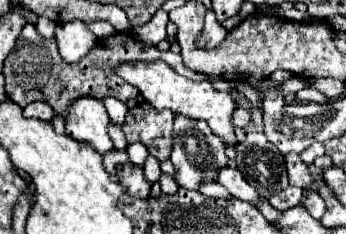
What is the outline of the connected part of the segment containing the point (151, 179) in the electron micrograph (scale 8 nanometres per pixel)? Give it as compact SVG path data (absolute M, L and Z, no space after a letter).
M148 156L146 158L146 166L144 166L144 176L148 180L148 184L154 184L160 180L160 162L154 158L154 156Z

